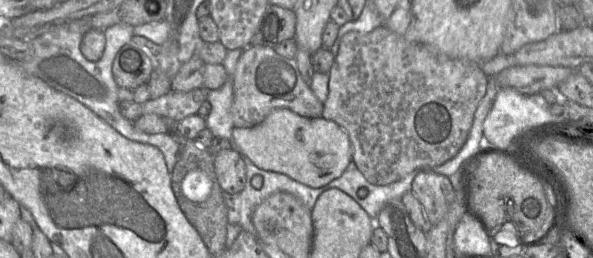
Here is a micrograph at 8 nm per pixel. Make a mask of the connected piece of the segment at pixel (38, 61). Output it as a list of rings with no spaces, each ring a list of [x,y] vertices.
[[[81,18],[55,24],[49,31],[30,42],[29,59],[17,62],[17,65],[27,74],[40,78],[52,88],[78,100],[125,138],[157,147],[164,155],[167,169],[172,171],[182,148],[181,142],[173,134],[141,132],[135,128],[132,121],[123,117],[120,112],[119,86],[114,80],[112,66],[117,52],[131,42],[134,36],[133,27],[125,24],[115,24],[104,29],[103,33],[106,41],[103,55],[98,61],[92,62],[87,60],[80,51],[82,37],[90,30],[87,28],[86,21],[86,18]]]

